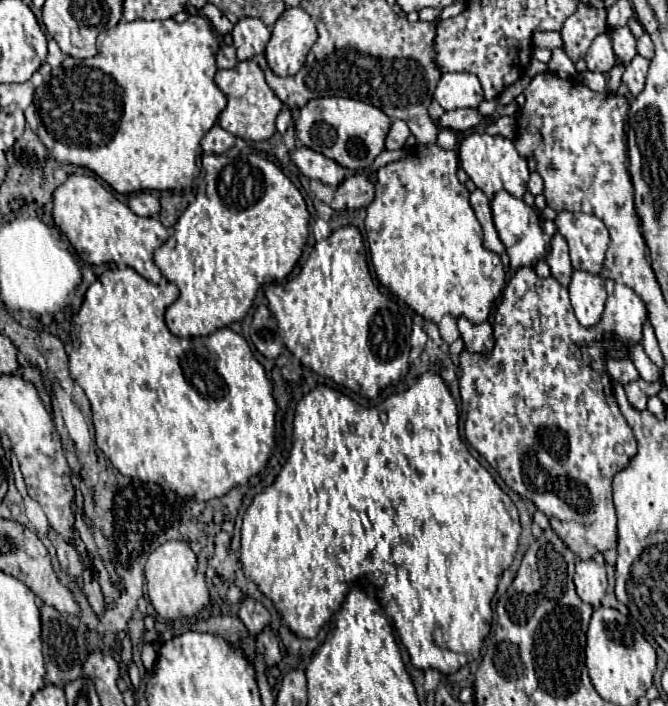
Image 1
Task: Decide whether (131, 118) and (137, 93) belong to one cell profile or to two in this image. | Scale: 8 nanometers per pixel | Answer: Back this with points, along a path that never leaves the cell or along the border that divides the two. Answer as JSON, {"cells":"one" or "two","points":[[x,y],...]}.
{"cells":"one","points":[[129,105]]}

